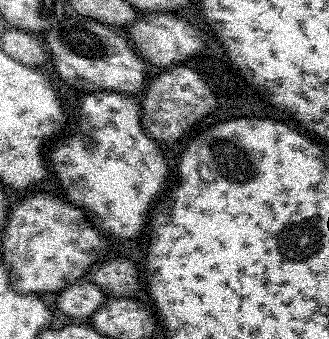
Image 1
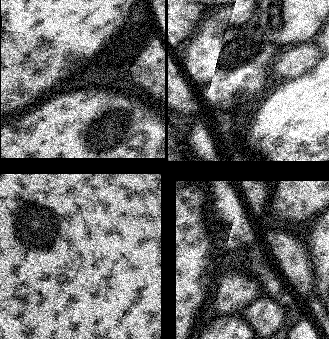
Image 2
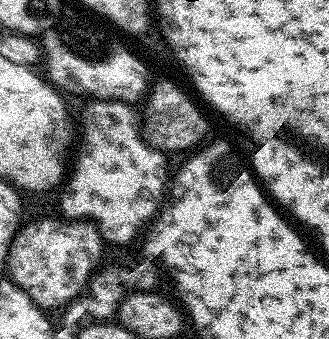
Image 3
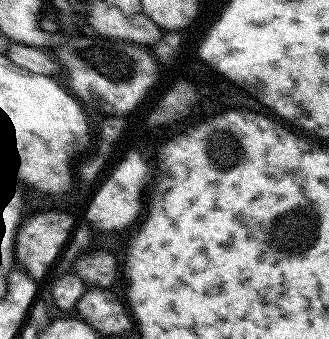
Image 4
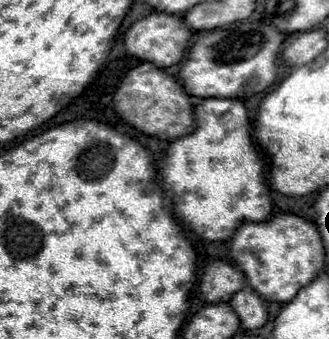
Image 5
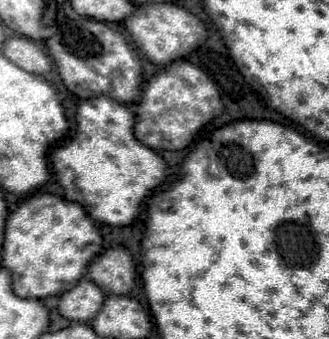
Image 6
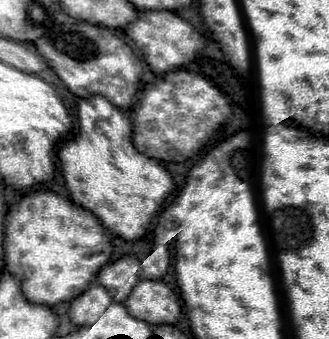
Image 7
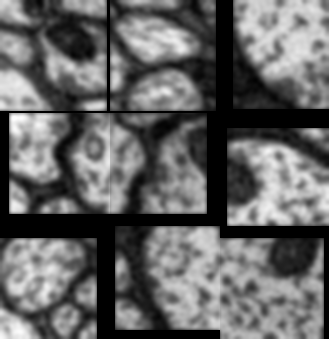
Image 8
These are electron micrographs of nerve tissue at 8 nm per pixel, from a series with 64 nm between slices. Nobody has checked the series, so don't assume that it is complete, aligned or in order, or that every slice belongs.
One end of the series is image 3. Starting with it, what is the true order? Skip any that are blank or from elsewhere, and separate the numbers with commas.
3, 5, 4, 8, 2, 1, 6, 7

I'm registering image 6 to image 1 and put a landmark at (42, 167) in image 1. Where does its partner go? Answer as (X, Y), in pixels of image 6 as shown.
(45, 173)

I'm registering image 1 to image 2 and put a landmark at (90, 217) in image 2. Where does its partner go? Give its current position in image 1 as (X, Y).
(246, 233)

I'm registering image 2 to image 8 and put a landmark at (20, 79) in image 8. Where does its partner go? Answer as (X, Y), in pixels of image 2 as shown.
(291, 86)

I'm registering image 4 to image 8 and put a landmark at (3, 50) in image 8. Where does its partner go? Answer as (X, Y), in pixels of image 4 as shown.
(20, 61)

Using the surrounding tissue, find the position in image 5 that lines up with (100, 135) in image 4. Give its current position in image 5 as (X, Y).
(247, 120)

